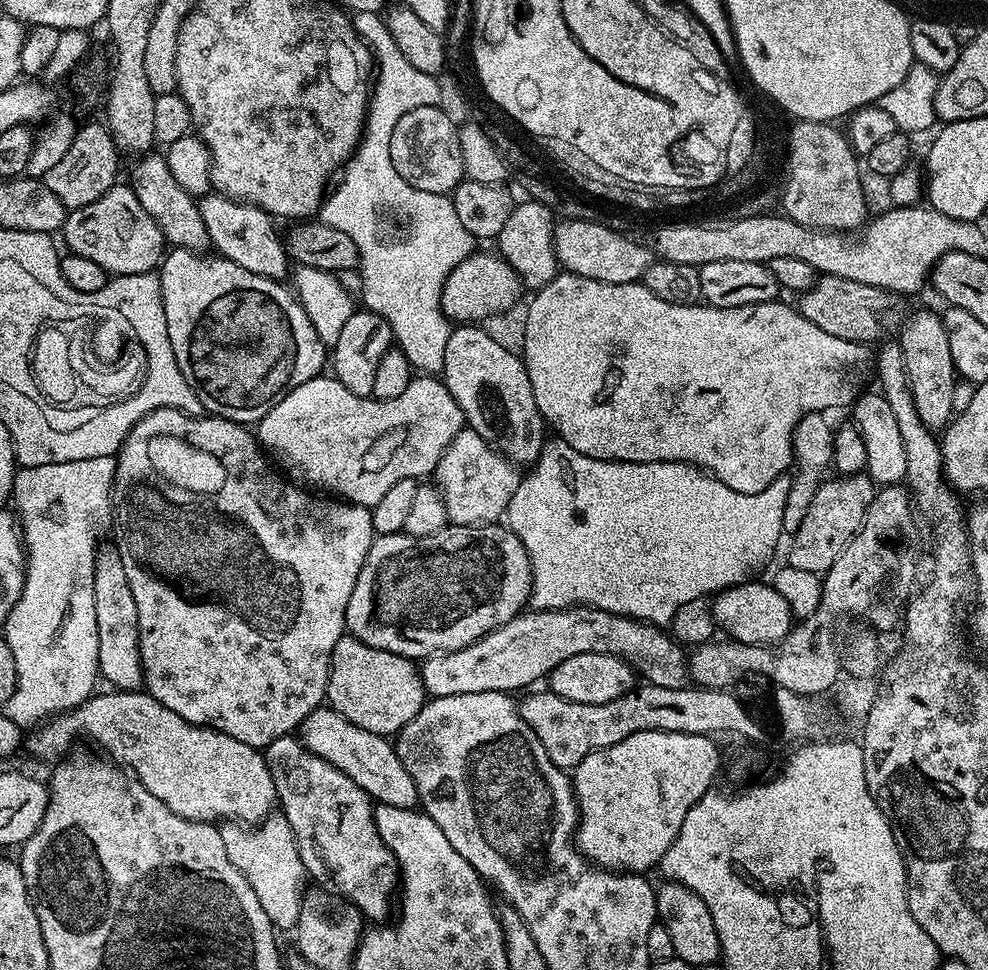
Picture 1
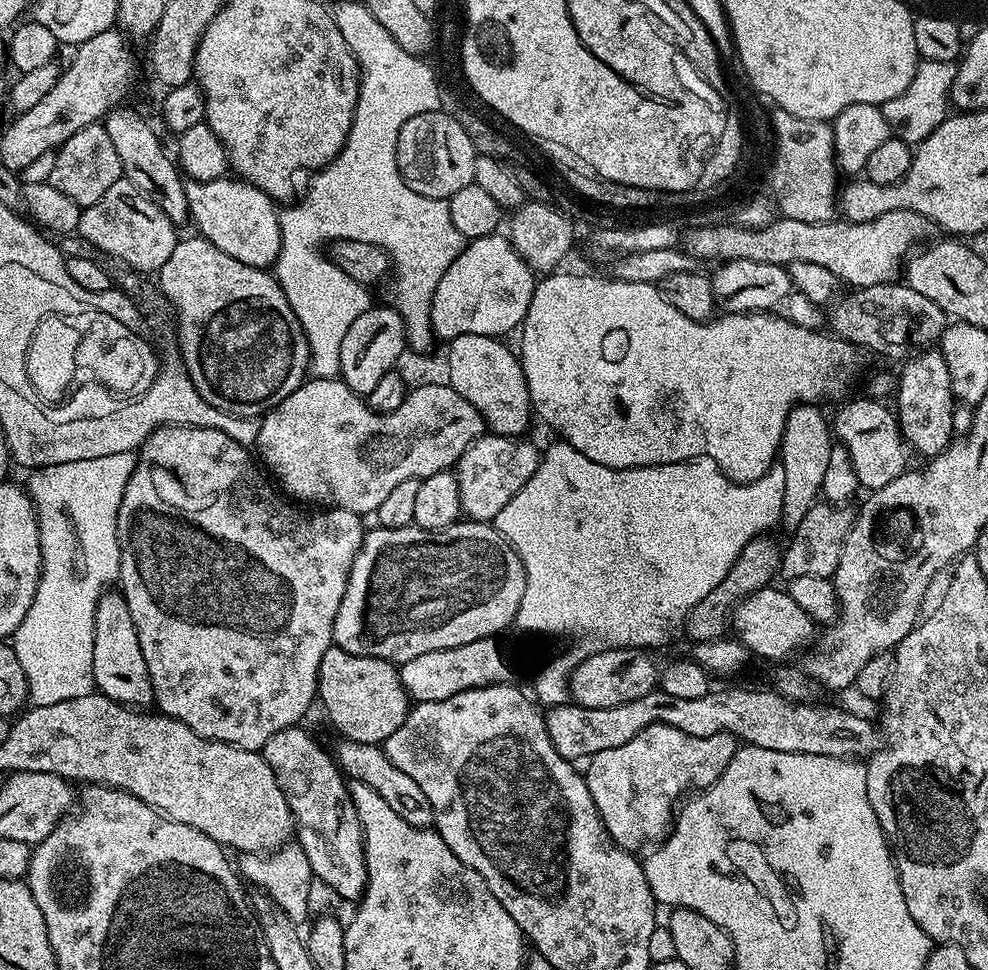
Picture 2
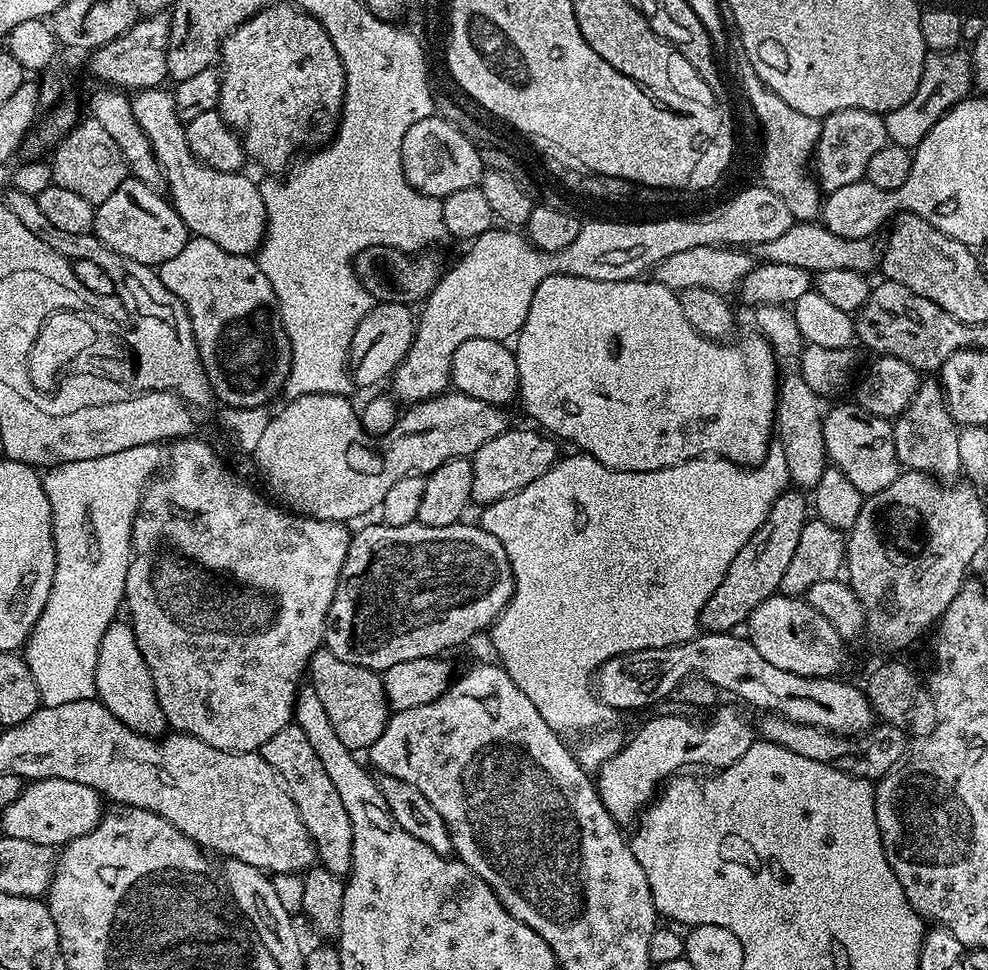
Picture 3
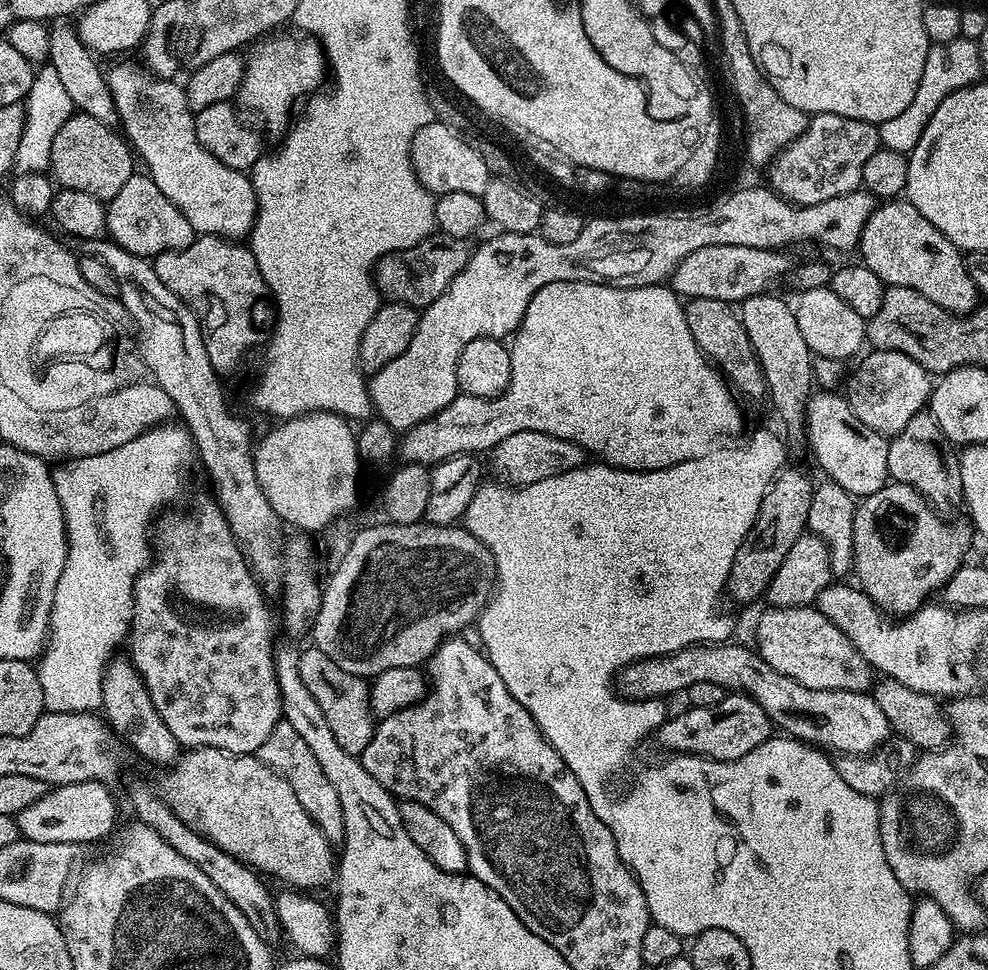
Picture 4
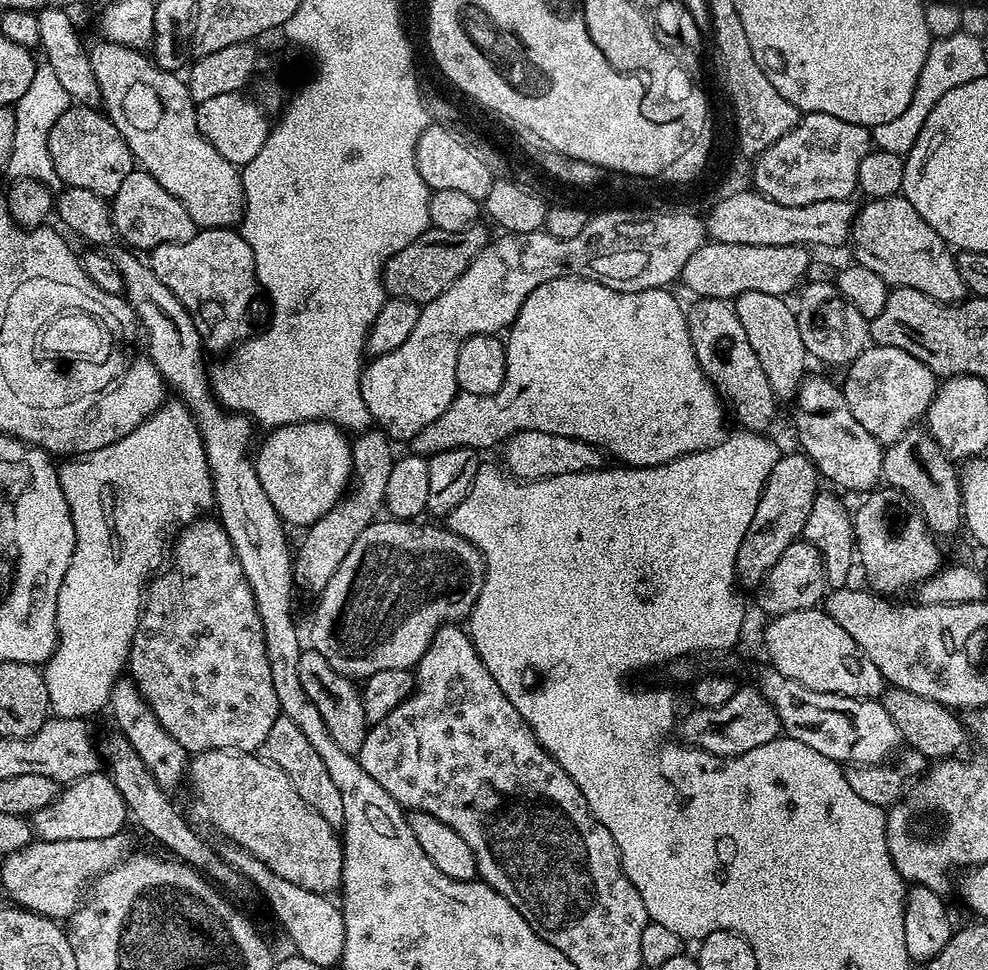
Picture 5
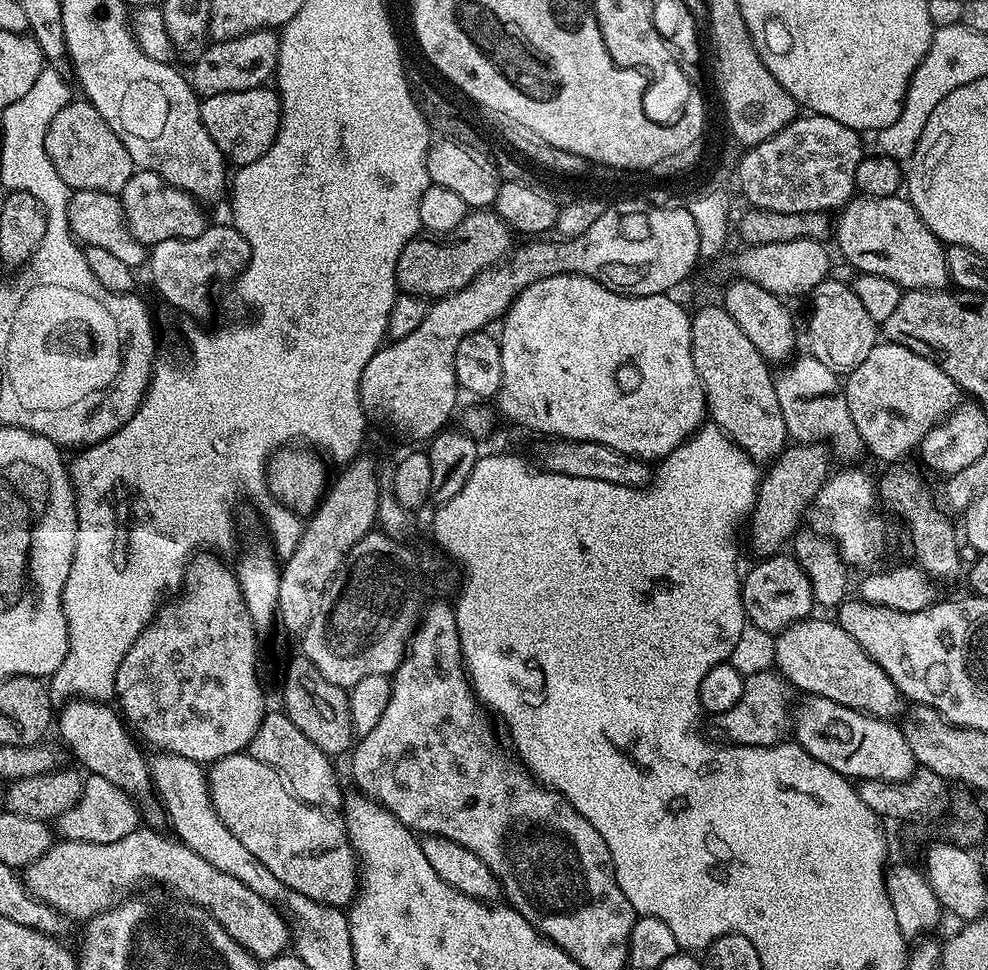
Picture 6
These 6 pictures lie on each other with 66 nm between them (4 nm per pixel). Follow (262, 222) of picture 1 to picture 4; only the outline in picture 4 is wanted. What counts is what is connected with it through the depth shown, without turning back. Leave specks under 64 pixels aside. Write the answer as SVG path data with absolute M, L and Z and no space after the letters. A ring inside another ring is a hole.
M120 64L113 72L107 73L108 85L112 91L116 113L118 115L119 125L122 127L123 133L126 135L128 142L134 149L135 155L144 159L147 175L152 177L154 186L158 186L158 190L162 190L162 194L166 194L166 198L170 198L170 202L174 202L174 206L178 206L178 210L182 210L182 214L186 214L186 222L190 222L190 226L196 233L205 236L222 236L233 242L240 242L251 233L254 222L256 221L256 195L254 194L254 186L251 179L245 173L234 170L230 166L222 166L222 162L218 162L218 158L214 158L214 154L210 154L210 150L206 150L202 146L202 142L198 142L198 138L194 134L194 126L196 125L196 117L192 107L188 105L188 99L181 85L176 85L175 79L164 80L161 76L153 76L151 72L143 67L135 68L132 64Z

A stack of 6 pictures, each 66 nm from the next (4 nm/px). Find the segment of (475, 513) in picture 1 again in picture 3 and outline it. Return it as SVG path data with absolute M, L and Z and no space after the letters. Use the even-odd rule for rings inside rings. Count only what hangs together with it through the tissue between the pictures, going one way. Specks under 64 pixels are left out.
M509 427L502 434L481 443L479 450L470 457L472 461L472 500L475 503L478 502L477 505L492 504L495 500L506 498L511 492L517 492L530 486L534 478L542 478L542 474L546 474L546 470L550 470L550 466L556 464L557 441L539 431L536 432L531 432L528 428Z

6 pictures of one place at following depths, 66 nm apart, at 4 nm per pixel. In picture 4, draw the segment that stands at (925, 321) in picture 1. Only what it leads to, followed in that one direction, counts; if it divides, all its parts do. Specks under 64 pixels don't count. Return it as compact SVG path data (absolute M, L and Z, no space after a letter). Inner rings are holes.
M931 411L919 412L901 432L888 441L888 474L895 483L917 488L937 512L947 513L947 508L961 507L964 491L960 461L955 451L946 447L938 422ZM945 448L945 449L944 449Z

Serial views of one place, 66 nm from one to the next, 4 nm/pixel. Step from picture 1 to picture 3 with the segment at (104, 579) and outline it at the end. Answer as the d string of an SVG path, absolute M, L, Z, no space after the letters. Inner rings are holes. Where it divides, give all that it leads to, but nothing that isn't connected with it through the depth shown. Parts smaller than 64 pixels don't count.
M123 619L113 620L106 634L102 634L102 642L98 646L98 666L94 666L95 699L104 704L118 722L130 726L130 730L160 738L165 735L168 720L162 714L162 706L158 706L154 678L146 666L146 658L142 658L142 650L138 650L132 625Z

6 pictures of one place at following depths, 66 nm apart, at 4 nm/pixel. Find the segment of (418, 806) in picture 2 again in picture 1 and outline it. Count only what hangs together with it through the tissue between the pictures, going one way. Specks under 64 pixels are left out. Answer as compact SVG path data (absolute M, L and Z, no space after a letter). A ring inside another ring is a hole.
M321 706L312 711L298 729L298 738L308 749L330 762L342 774L350 778L373 801L415 809L420 795L416 789L414 778L406 770L406 766L398 758L393 741L387 736L370 734L360 726L354 726L342 714L338 714L330 706Z

